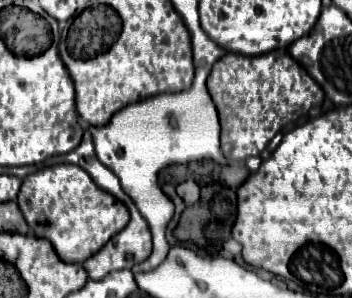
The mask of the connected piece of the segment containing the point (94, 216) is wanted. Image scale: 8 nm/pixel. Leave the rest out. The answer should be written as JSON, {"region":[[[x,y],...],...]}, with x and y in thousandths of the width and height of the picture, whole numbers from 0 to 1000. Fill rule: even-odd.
{"region":[[[165,550],[128,560],[74,591],[68,611],[97,611],[85,624],[63,617],[51,651],[51,685],[85,772],[108,799],[142,805],[165,859],[188,879],[250,872],[369,738],[364,698],[313,644],[278,631],[227,557]]]}

